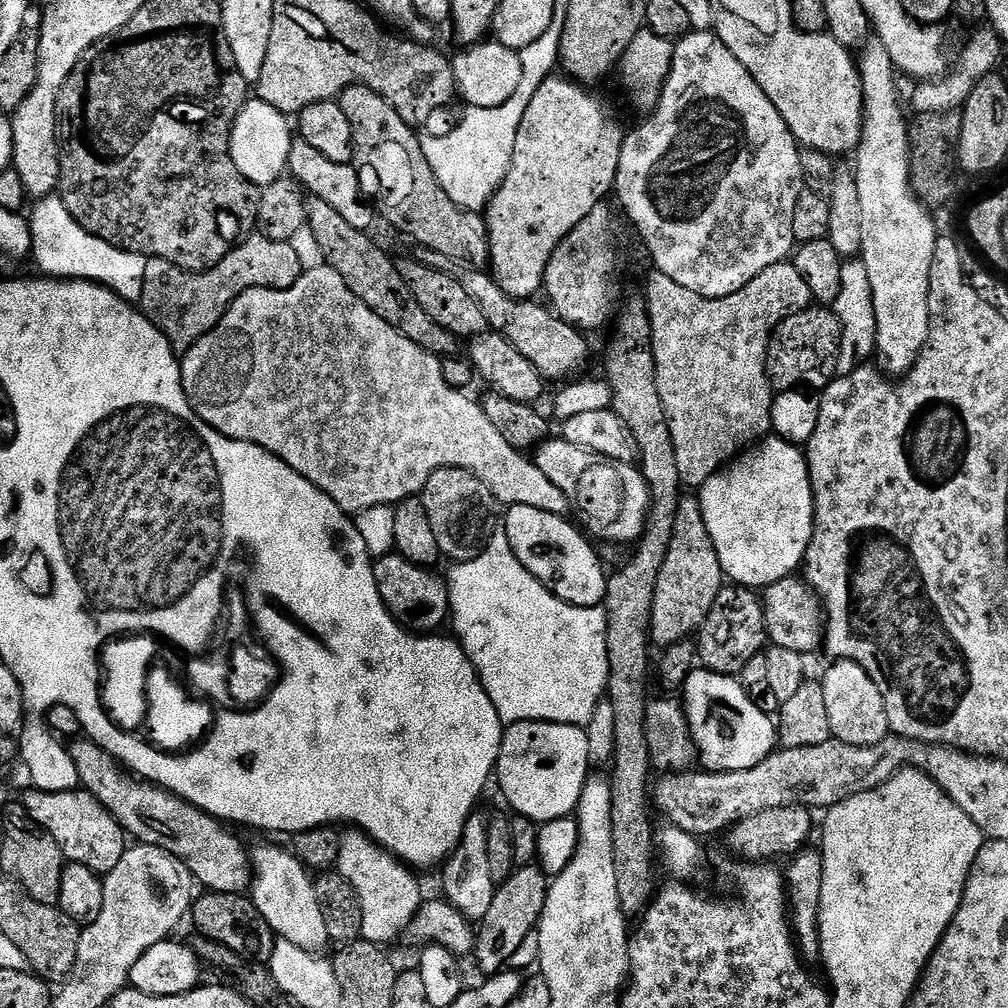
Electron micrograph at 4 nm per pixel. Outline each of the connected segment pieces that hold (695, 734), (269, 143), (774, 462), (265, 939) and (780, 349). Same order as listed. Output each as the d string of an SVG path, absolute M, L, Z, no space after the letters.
M695 670L683 684L682 703L699 763L705 769L722 772L750 770L750 766L758 766L758 762L765 760L777 747L778 728L773 717L758 710L758 706L746 698L746 690L742 690L739 679Z
M252 98L244 104L243 110L239 112L239 116L235 120L235 126L232 127L231 156L234 158L235 166L241 170L248 181L259 188L280 179L287 171L294 139L294 130L293 127L291 130L288 120L289 117L285 113L275 110L274 106L262 102L259 98Z
M765 438L759 441L758 446L753 446L741 452L735 460L721 468L719 472L714 473L698 490L698 499L702 506L702 518L706 518L706 530L710 530L710 538L714 542L714 550L718 550L718 562L722 566L725 577L733 585L753 590L763 590L768 585L793 575L803 565L804 555L812 541L812 531L816 521L816 502L812 493L812 479L808 473L808 458L797 445L791 444L789 440L779 438Z
M205 891L195 897L190 909L190 920L196 923L195 931L199 935L226 946L246 962L267 965L272 959L278 937L247 895Z
M809 306L801 312L793 312L781 320L776 331L772 333L772 341L768 343L768 379L777 393L790 392L807 386L809 389L823 390L836 379L838 373L836 363L840 353L840 320L835 311L828 306Z

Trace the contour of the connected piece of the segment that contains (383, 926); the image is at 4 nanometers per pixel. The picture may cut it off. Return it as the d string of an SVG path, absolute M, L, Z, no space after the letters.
M348 830L340 837L338 862L335 871L340 873L358 894L362 902L362 937L371 944L389 946L408 931L410 922L421 906L420 880L404 861L393 856L370 839L365 832Z

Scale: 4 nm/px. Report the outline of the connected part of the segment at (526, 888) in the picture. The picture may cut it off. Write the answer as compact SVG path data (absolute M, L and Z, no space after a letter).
M525 864L517 867L512 876L497 887L494 902L490 902L486 918L478 922L476 933L474 961L484 974L505 971L511 965L518 946L522 946L522 942L533 935L546 906L549 883L550 877L543 868L536 864Z

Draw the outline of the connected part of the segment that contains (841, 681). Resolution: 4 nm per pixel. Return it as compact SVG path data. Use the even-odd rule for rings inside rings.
M838 660L829 663L828 673L822 677L822 694L826 694L826 711L830 717L830 730L835 739L850 742L850 746L874 746L874 742L882 742L882 738L890 735L886 718L886 702L882 700L882 690L874 684L874 678L862 666L849 660Z

